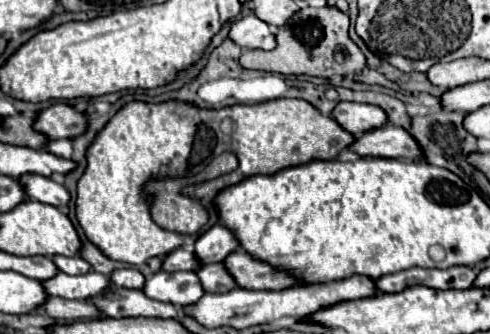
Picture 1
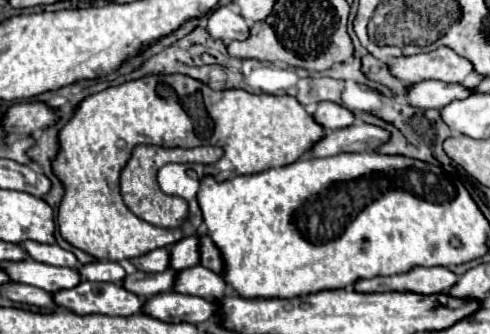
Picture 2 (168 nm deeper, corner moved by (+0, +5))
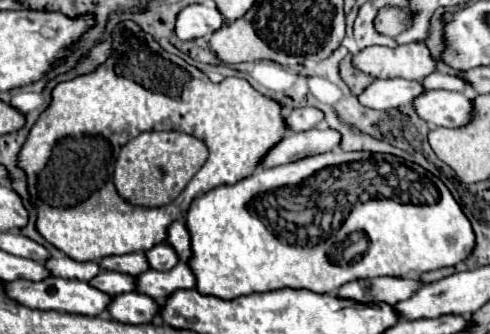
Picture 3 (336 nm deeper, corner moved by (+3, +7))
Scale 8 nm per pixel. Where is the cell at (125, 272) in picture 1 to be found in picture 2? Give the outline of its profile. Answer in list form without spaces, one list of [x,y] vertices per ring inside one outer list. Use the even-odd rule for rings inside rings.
[[[98,261],[98,263],[88,263],[82,269],[82,279],[86,281],[112,281],[112,283],[122,283],[126,277],[126,271],[120,263],[116,261]]]

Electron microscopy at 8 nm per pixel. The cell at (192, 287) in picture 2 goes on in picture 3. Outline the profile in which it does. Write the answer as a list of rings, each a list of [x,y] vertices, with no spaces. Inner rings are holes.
[[[183,261],[169,271],[147,269],[135,277],[135,291],[155,299],[157,303],[161,303],[177,289],[193,289],[193,287],[195,287],[195,275],[191,273],[191,269],[187,269]]]

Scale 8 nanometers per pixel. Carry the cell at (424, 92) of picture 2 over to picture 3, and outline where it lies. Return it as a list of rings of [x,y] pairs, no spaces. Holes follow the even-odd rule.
[[[375,79],[371,85],[359,93],[359,103],[369,109],[387,111],[397,109],[401,105],[409,105],[411,97],[417,97],[423,93],[423,85],[419,81],[403,81],[403,79],[391,79],[391,81],[379,81]]]

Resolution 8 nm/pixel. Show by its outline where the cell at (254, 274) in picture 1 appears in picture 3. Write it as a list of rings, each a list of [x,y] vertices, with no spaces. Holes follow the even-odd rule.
[[[173,221],[167,229],[167,239],[165,239],[167,245],[171,245],[177,253],[177,257],[181,261],[187,261],[187,257],[191,257],[191,245],[189,245],[189,233],[187,233],[187,227],[185,223],[181,221]]]

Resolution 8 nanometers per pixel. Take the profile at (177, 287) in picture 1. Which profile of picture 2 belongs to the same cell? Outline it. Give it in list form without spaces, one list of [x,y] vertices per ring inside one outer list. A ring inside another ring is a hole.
[[[166,269],[162,273],[136,271],[132,275],[126,275],[126,283],[122,283],[122,285],[130,287],[130,291],[134,291],[136,295],[146,295],[146,299],[148,299],[158,293],[174,291],[176,279],[178,279],[178,271],[174,271],[174,269]]]

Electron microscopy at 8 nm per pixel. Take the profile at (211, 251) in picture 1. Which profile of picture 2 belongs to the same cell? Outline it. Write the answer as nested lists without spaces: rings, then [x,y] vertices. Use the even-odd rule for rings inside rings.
[[[200,235],[186,237],[174,245],[174,259],[170,259],[170,267],[174,271],[182,271],[200,263]]]

